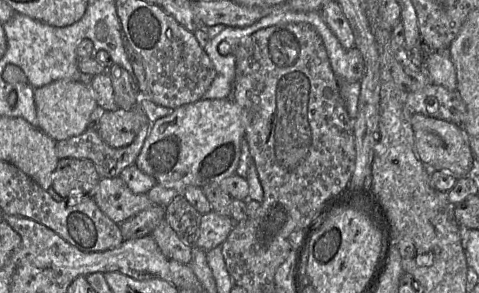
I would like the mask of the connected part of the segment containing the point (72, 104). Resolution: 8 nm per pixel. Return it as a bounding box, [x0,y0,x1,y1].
[34,79,98,141]

